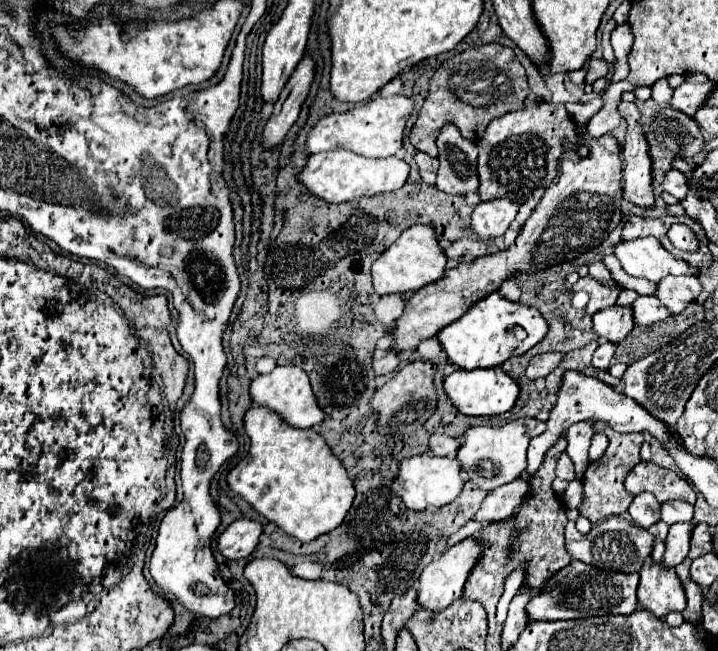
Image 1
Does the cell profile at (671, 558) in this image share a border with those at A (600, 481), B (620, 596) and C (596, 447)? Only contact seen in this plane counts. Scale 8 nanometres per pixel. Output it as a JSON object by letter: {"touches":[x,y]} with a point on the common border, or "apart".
{"A":"apart","B":"apart","C":"apart"}

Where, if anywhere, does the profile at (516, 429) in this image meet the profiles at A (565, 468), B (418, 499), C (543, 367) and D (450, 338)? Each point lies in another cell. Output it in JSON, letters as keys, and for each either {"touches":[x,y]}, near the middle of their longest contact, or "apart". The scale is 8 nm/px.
{"A":"apart","B":{"touches":[460,468]},"C":"apart","D":"apart"}

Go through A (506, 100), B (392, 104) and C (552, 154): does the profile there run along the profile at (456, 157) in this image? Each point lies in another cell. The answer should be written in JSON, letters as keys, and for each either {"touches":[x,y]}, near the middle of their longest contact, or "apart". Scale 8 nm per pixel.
{"A":{"touches":[458,130]},"B":"apart","C":{"touches":[476,167]}}

